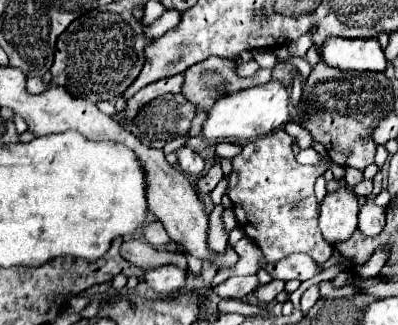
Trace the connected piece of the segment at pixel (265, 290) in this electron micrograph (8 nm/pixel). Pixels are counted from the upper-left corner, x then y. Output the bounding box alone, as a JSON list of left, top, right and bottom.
[253,280,285,304]

